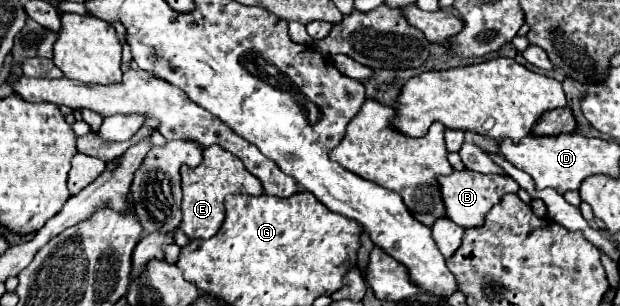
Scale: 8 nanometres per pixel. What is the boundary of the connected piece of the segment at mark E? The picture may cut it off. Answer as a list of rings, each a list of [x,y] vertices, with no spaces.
[[[212,144],[204,150],[204,158],[196,168],[184,166],[182,168],[182,222],[180,228],[184,234],[194,238],[212,238],[224,220],[224,198],[228,194],[252,194],[260,196],[264,194],[264,188],[256,176],[252,176],[244,164],[232,156],[228,150]]]

